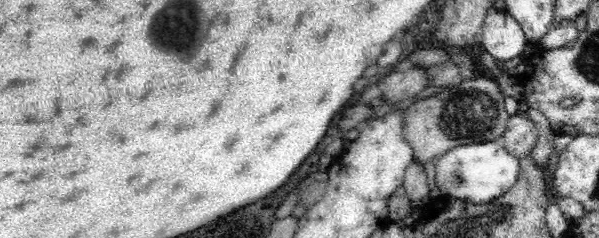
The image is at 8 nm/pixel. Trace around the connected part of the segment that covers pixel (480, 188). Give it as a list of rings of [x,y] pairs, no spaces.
[[[503,138],[493,140],[493,142],[473,142],[473,144],[463,144],[451,148],[447,154],[439,156],[435,160],[435,170],[437,170],[437,188],[439,192],[449,198],[459,198],[463,202],[473,202],[473,204],[487,204],[495,202],[501,194],[507,194],[511,186],[515,186],[519,172],[521,172],[521,160],[511,156],[505,148]]]

